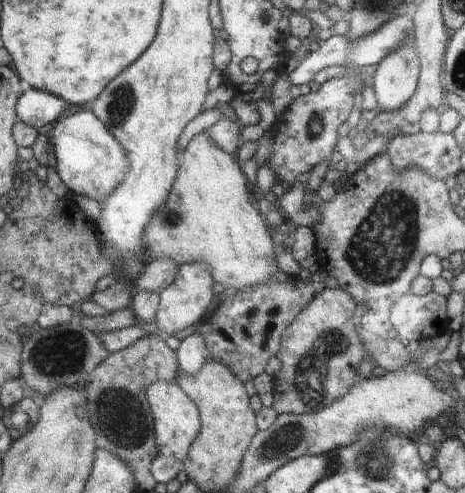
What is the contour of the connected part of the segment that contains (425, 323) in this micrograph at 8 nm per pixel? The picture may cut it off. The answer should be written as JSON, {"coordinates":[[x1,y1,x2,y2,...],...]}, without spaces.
{"coordinates":[[433,291,425,296,406,294,392,306,391,321,399,331,399,340,402,342,405,339,438,339,443,331,447,331,447,297]]}

